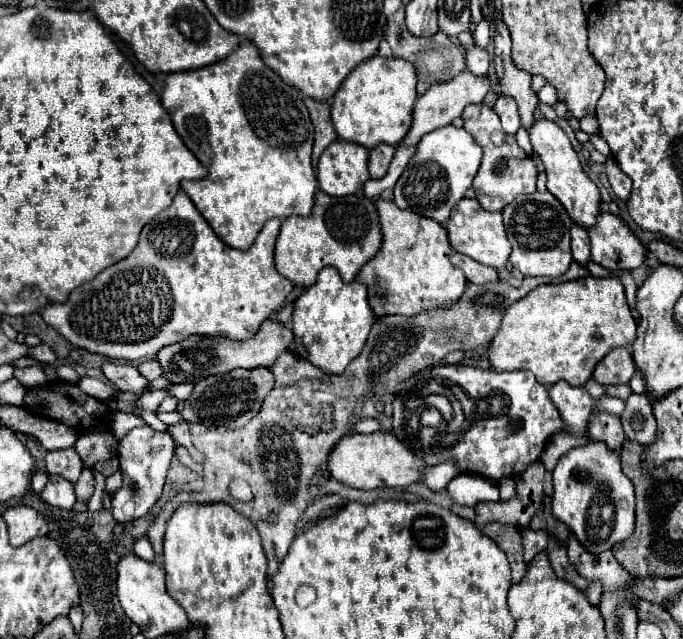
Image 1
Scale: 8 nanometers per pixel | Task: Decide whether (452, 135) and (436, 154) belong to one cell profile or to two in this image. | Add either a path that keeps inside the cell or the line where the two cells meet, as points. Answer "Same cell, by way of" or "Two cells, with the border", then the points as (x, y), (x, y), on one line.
Same cell, by way of (448, 148)

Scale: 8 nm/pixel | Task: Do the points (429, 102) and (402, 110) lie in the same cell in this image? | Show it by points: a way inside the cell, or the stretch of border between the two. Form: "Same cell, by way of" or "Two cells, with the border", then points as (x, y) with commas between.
Two cells, with the border (399, 146), (399, 142), (409, 131), (412, 109), (417, 101), (417, 96)

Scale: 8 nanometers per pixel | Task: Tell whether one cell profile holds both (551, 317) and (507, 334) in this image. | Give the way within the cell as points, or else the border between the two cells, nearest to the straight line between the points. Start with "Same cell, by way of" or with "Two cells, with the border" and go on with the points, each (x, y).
Same cell, by way of (527, 324)

